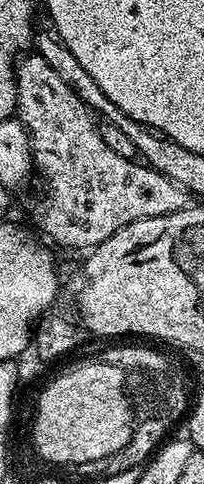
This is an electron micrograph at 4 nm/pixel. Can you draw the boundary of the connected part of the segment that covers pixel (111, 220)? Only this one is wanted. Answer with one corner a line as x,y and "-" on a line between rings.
36,52
27,53
16,67
16,77
16,117
26,126
26,133
30,136
30,151
34,153
34,169
37,177
42,177
42,186
46,189
46,199
38,210
38,226
56,245
66,250
89,252
108,240
108,236
120,232
120,228
136,220
186,209
188,191
185,187
168,180
168,176
151,170
145,164
116,156
116,152
104,144
95,115
80,100
80,96
76,96
76,92
72,92
72,88
68,88
60,76
56,76
56,71
48,64
48,60
44,60
44,56

